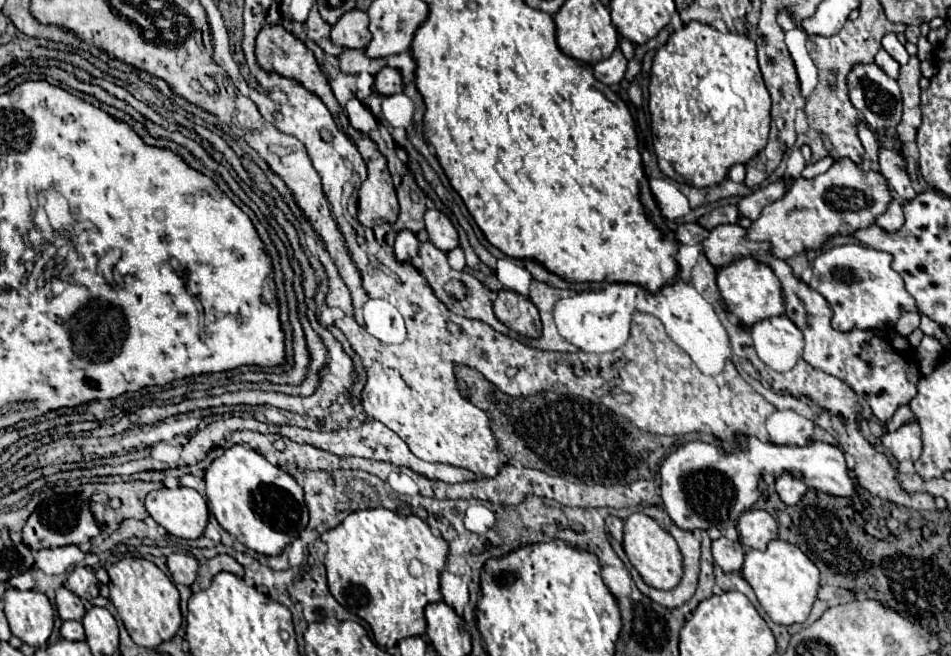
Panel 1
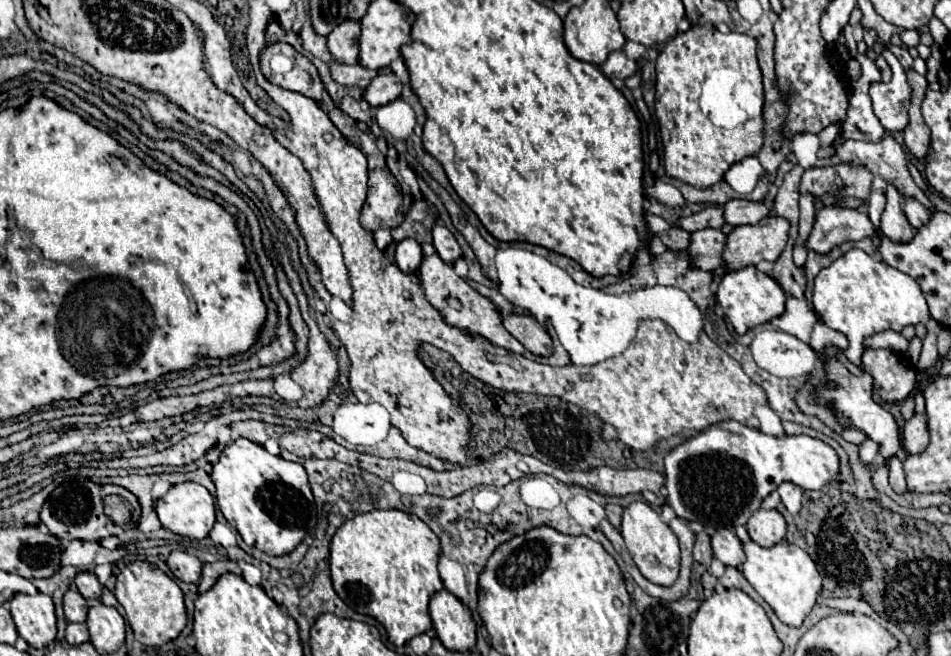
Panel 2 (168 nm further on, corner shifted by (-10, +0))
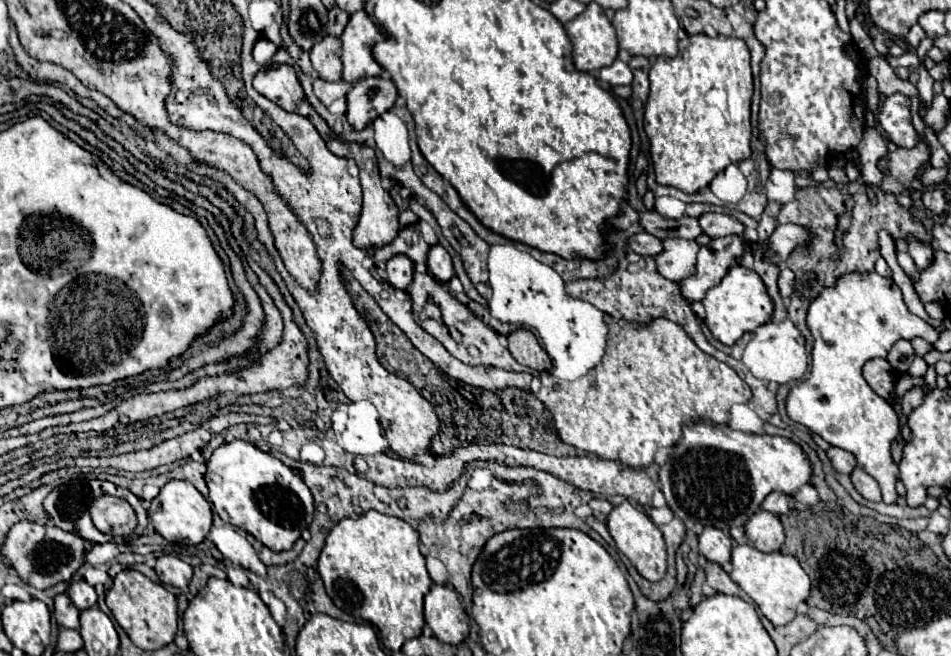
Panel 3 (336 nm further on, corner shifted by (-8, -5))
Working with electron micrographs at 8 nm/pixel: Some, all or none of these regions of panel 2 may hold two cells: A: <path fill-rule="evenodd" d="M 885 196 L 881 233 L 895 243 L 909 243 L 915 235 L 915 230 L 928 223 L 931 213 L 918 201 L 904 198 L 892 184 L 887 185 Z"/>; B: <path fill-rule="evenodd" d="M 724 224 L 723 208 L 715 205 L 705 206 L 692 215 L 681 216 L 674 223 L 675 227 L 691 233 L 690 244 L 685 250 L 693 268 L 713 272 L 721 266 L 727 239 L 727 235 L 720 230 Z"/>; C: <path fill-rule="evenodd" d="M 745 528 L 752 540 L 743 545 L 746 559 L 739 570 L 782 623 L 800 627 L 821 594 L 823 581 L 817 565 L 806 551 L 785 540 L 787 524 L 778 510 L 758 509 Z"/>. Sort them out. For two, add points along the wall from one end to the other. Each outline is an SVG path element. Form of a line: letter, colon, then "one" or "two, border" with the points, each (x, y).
A: two, border (904, 198), (902, 200), (902, 209), (907, 222), (914, 230)
B: two, border (719, 229), (701, 228), (691, 234)
C: two, border (784, 540), (766, 547), (751, 541)

